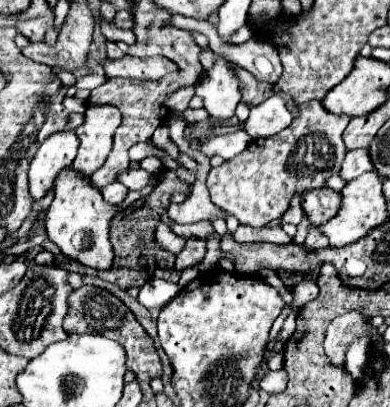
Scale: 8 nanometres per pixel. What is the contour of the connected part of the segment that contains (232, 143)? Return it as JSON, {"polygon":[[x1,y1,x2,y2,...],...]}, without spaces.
{"polygon":[[233,131,227,135,209,135,203,143,201,143,201,153,205,153,209,159,213,155,219,155,223,159,233,159,235,155,239,155,247,143,251,139,247,139,245,131]]}

